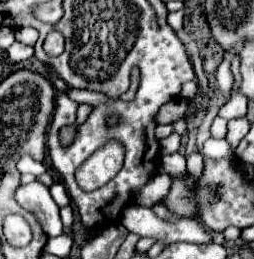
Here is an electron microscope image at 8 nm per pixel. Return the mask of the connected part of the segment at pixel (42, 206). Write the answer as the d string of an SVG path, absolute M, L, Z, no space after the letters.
M32 182L32 184L20 186L16 192L16 200L40 220L48 236L64 234L64 226L60 220L60 208L56 206L54 198L50 196L50 190L44 184Z

